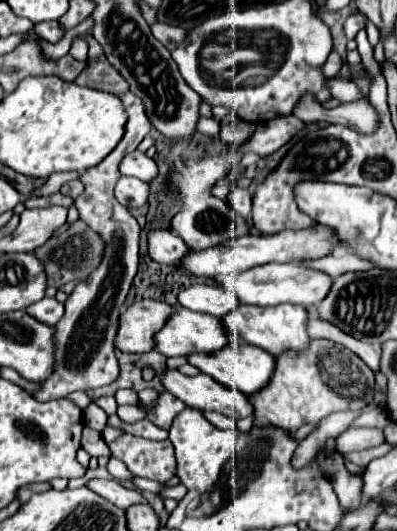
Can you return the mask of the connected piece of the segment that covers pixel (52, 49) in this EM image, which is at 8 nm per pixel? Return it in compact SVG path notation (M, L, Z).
M77 26L75 28L71 28L57 44L43 44L43 40L41 42L37 42L39 46L41 46L41 50L43 50L43 54L47 56L47 58L61 58L61 56L65 56L67 52L69 52L69 48L71 48L71 42L73 42L73 36L77 36L79 34L79 30L77 30Z

